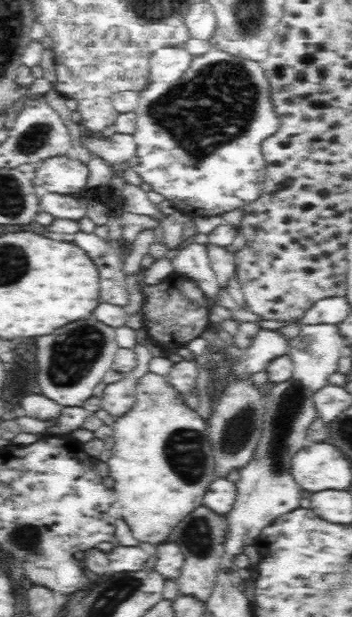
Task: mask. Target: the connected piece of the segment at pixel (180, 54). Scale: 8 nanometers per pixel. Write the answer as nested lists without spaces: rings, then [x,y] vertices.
[[[158,49],[154,57],[150,57],[150,77],[158,77],[158,81],[176,81],[178,73],[190,65],[191,56],[186,49]]]

